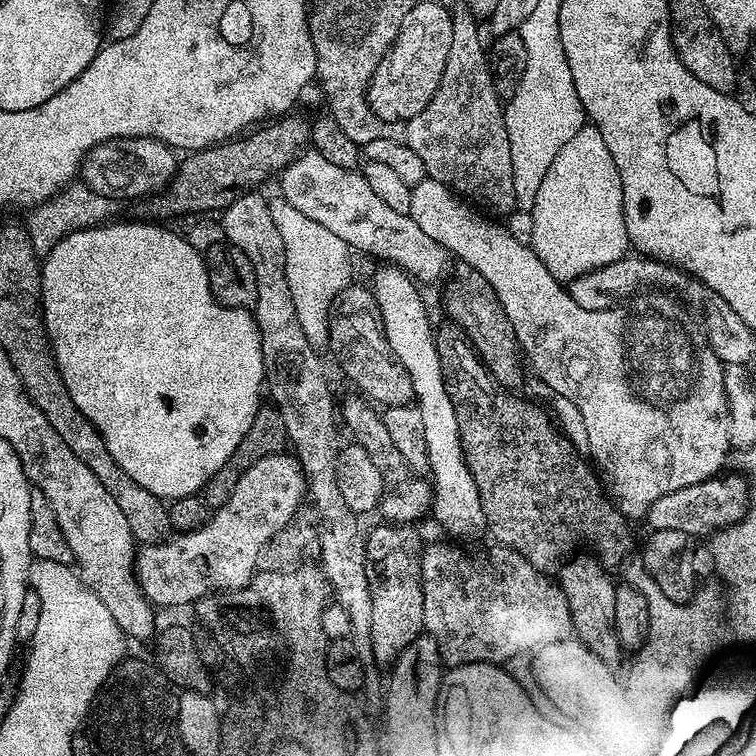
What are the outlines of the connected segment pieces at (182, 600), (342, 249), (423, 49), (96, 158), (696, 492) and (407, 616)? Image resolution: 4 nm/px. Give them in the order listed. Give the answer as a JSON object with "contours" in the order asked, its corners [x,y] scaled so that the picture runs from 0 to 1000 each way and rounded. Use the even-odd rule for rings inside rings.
{"contours":[[[[372,595],[340,606],[323,623],[320,632],[315,632],[304,659],[299,659],[294,671],[276,681],[261,704],[241,704],[216,717],[192,720],[181,729],[177,761],[185,771],[185,784],[197,799],[208,806],[217,804],[221,799],[249,799],[274,783],[307,786],[331,771],[341,757],[339,746],[347,725],[393,687],[392,676],[396,675],[397,665],[403,665],[405,661],[401,616],[390,602],[380,603],[378,599],[380,597]]],[[[374,262],[358,266],[357,283],[376,327],[376,361],[389,399],[389,415],[394,415],[394,431],[399,431],[399,442],[405,442],[414,460],[427,462],[434,454],[434,414],[439,401],[467,369],[463,329],[447,310],[431,304],[431,299],[421,299],[415,288],[405,288],[405,283],[389,278]]],[[[552,3],[540,15],[529,44],[503,78],[503,86],[487,110],[488,143],[500,157],[542,157],[567,142],[569,123],[577,122],[586,108],[591,73],[595,71],[598,25],[594,12],[581,3]]],[[[171,180],[143,185],[120,196],[108,218],[108,238],[119,251],[147,259],[149,265],[168,267],[179,259],[196,262],[222,247],[233,231],[235,206],[222,192],[196,180]]],[[[958,628],[938,630],[929,638],[898,646],[870,659],[854,673],[857,698],[899,701],[918,710],[918,708],[929,708],[930,704],[946,705],[948,701],[983,687],[989,669],[989,636],[983,628]]],[[[503,690],[491,700],[485,712],[481,758],[489,780],[489,791],[484,795],[487,851],[491,872],[509,881],[526,872],[532,858],[557,840],[561,828],[554,742],[558,720],[548,700]]]]}

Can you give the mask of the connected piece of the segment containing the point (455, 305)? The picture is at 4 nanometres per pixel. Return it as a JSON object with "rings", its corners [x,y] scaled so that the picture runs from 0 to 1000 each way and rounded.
{"rings":[[[612,358],[599,368],[598,377],[587,386],[587,407],[593,411],[591,422],[614,438],[619,444],[619,451],[635,470],[635,478],[646,485],[646,492],[663,511],[673,516],[688,516],[693,508],[693,492],[688,488],[690,462],[683,452],[680,431],[675,431],[675,421],[669,421],[669,410],[664,410],[664,399],[659,399],[659,389],[648,378],[648,373],[643,373],[643,368],[638,368],[638,362],[632,360]]]}

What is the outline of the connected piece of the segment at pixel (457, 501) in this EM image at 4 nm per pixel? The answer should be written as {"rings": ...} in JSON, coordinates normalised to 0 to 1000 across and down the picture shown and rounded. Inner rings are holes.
{"rings":[[[503,352],[492,365],[489,380],[495,401],[508,430],[508,446],[526,479],[542,495],[548,533],[558,548],[558,563],[563,574],[563,601],[571,647],[570,681],[594,704],[594,710],[619,709],[623,704],[640,698],[638,667],[632,659],[632,646],[614,610],[601,532],[590,521],[590,505],[585,500],[585,484],[579,474],[574,448],[574,429],[566,425],[561,409],[557,382],[544,365],[522,352]]]}

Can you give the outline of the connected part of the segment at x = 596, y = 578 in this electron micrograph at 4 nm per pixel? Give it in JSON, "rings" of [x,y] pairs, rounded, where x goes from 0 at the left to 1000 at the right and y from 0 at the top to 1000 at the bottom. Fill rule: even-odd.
{"rings":[[[776,734],[762,735],[758,741],[747,739],[739,753],[742,757],[741,762],[738,761],[738,771],[746,779],[751,792],[761,840],[780,860],[786,860],[786,865],[791,865],[791,870],[815,881],[819,880],[820,862],[823,864],[823,853],[815,839],[815,819],[812,817],[815,772],[804,763],[808,761],[787,734]]]}

